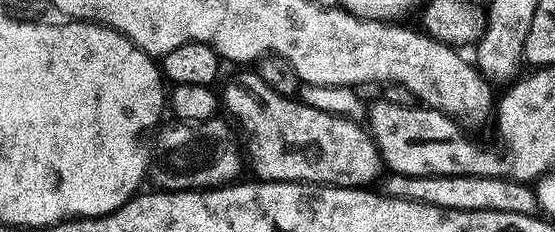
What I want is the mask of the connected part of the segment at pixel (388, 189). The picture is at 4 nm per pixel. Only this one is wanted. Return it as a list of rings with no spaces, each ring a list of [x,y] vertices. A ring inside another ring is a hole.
[[[388,172],[377,183],[378,190],[387,197],[407,198],[451,210],[508,211],[512,214],[534,214],[539,207],[536,190],[526,182],[512,177],[493,176],[405,176]]]

